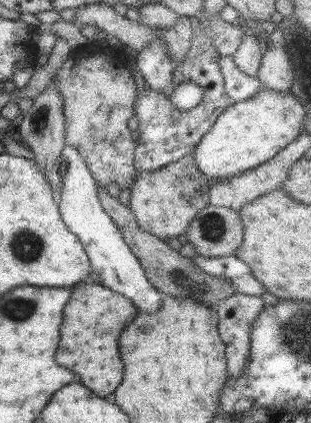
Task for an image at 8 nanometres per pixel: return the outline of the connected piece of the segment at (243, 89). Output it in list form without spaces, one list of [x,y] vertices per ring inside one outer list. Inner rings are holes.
[[[221,55],[218,65],[224,80],[225,94],[236,103],[251,98],[263,88],[263,84],[257,78],[241,72],[235,66],[233,59],[232,55]]]

